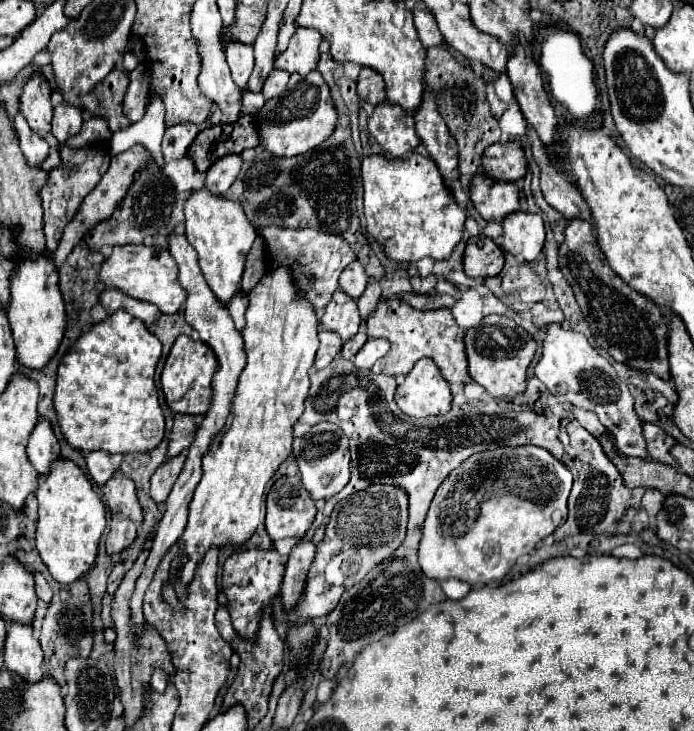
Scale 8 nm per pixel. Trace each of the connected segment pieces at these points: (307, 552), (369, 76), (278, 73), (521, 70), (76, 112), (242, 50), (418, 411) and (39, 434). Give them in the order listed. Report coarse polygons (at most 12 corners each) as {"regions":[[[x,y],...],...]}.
{"regions":[[[298,542],[290,552],[282,604],[294,608],[306,586],[316,546]],[[362,68],[358,96],[372,106],[386,100],[384,78]],[[274,68],[264,82],[262,94],[276,98],[288,86],[286,70]],[[512,50],[508,78],[538,138],[558,142],[560,118],[540,68]],[[54,106],[52,134],[66,142],[82,126],[82,108]],[[230,42],[226,60],[240,88],[254,68],[254,48]],[[416,362],[396,388],[412,418],[448,414],[452,394],[438,366]],[[40,420],[28,442],[28,458],[44,476],[60,446],[48,420]]]}

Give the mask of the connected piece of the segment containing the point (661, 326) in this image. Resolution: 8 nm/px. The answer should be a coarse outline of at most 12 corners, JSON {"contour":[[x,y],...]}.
{"contour":[[586,220],[560,270],[596,344],[672,380],[668,316],[612,272]]}

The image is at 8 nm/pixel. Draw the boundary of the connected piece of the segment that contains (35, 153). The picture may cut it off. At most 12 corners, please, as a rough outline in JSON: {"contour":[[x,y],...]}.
{"contour":[[18,112],[14,128],[30,166],[40,166],[50,146]]}

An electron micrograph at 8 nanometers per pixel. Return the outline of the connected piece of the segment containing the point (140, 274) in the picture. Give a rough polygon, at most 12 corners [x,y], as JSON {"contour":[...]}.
{"contour":[[116,246],[100,282],[176,314],[186,302],[166,248]]}

